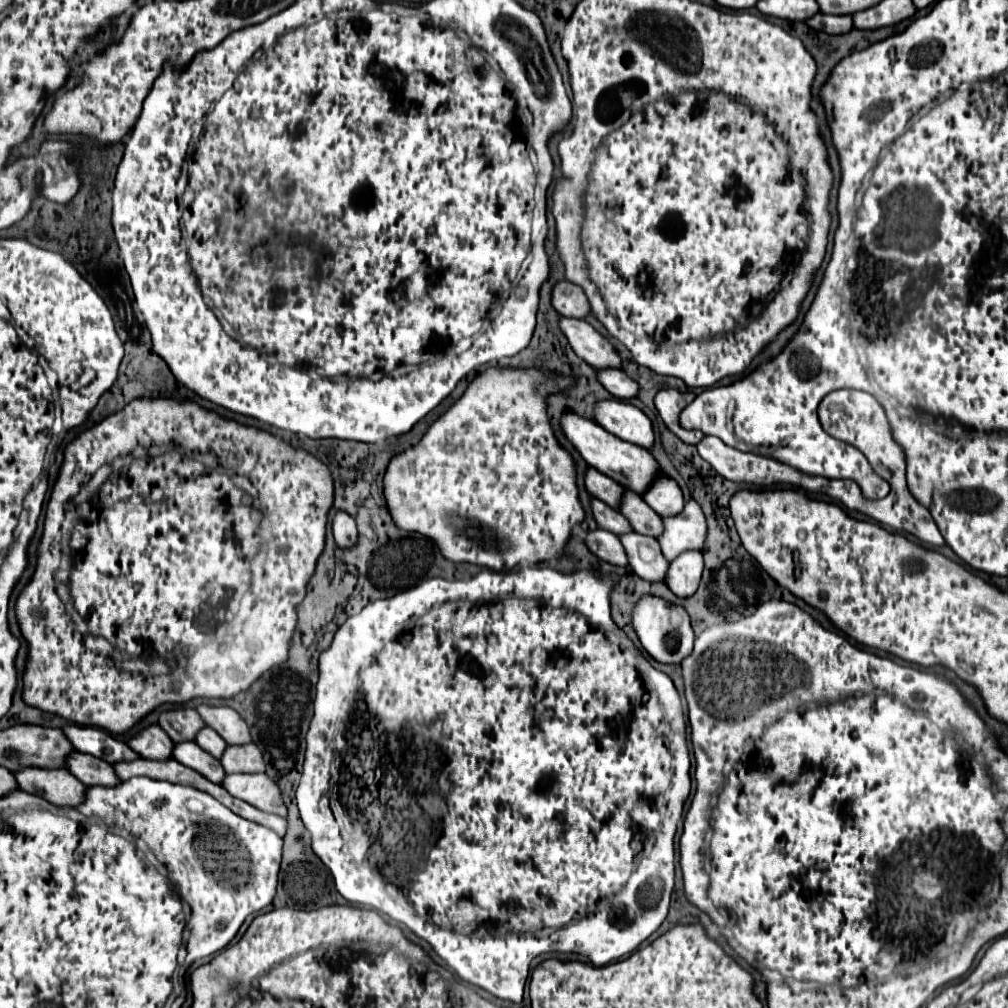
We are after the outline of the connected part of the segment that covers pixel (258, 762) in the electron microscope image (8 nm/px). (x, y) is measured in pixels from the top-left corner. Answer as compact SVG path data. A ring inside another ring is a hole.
M253 743L227 745L219 761L225 773L261 773L265 769L261 751Z

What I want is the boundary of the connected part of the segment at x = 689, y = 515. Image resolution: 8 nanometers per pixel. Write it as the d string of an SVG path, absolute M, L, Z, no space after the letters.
M689 499L679 517L663 517L663 533L657 537L667 561L687 549L701 549L707 535L707 523L701 507Z

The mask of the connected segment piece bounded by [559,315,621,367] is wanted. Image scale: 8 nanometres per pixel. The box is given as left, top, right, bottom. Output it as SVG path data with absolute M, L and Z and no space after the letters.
M559 315L559 329L567 337L571 349L591 367L621 367L621 359L611 343L601 337L587 321Z

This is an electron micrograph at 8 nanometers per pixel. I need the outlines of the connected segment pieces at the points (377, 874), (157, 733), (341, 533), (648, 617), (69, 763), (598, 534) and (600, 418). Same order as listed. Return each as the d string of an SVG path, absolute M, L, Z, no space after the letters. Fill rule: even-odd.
M525 565L519 571L511 571L511 573L495 573L495 571L483 569L475 577L465 579L465 581L447 581L443 577L435 577L435 579L423 581L421 585L417 585L413 589L401 591L401 593L389 597L389 599L371 601L361 613L349 617L339 627L339 631L333 637L331 647L327 651L323 651L321 657L319 657L319 683L317 683L317 695L315 695L315 715L313 715L309 731L305 735L305 741L307 741L307 753L305 755L307 757L305 757L305 765L303 765L301 783L297 787L297 807L299 807L305 829L311 833L313 853L329 867L329 871L335 879L337 891L349 903L373 907L375 911L383 913L391 921L403 923L417 937L425 939L433 947L433 951L447 963L447 967L451 967L459 975L459 979L463 979L471 985L477 985L477 987L489 991L491 995L495 995L499 999L507 999L507 1001L513 1001L513 1003L523 1001L523 991L525 991L525 981L527 981L527 975L529 975L529 965L537 955L543 955L543 953L573 953L573 955L587 957L593 965L599 967L599 965L607 965L611 961L617 961L617 959L633 953L665 921L674 891L673 869L675 867L673 867L673 861L675 861L675 845L673 845L673 839L675 839L677 823L681 821L681 815L683 815L683 803L685 803L685 799L688 798L691 790L690 752L689 748L687 749L687 739L685 739L683 707L681 707L679 693L677 693L673 681L669 679L669 675L655 669L643 657L643 653L633 645L633 641L611 619L609 595L611 595L615 585L617 585L617 575L615 573L595 575L587 569L573 571L573 573L561 573L553 567L531 567L531 565ZM609 719L615 719L615 721L625 719L623 721L625 727L623 727L621 735L613 737L613 731L609 729L607 723L615 723L615 721L609 721Z
M149 725L141 729L135 737L127 741L127 745L145 759L169 759L173 741L163 733L159 725Z
M337 511L333 517L333 535L339 547L351 547L357 543L357 527L349 513Z
M641 595L641 599L633 605L631 625L643 649L659 663L681 663L693 649L693 629L689 625L687 611L681 605L671 605L661 597Z
M71 751L65 757L65 769L85 785L117 785L119 781L109 763L79 751Z
M595 529L595 531L587 531L585 543L589 547L591 553L595 553L599 559L611 563L611 565L627 565L627 557L625 557L625 549L621 547L619 539L605 529Z
M619 399L595 403L595 421L623 441L649 449L653 445L653 427L649 417L635 405Z

